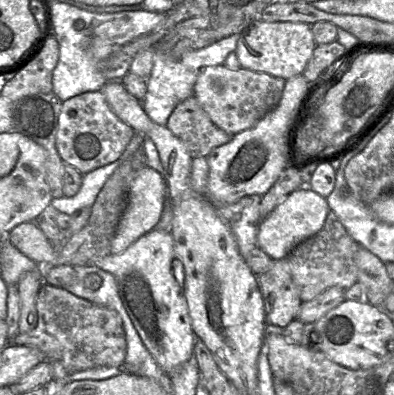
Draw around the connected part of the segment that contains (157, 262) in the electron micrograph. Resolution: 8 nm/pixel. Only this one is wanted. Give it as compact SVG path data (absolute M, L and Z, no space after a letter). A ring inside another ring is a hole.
M154 228L124 251L109 253L94 262L95 266L115 277L122 303L143 344L169 375L194 356L196 342L184 290L172 273L175 258L170 232Z

